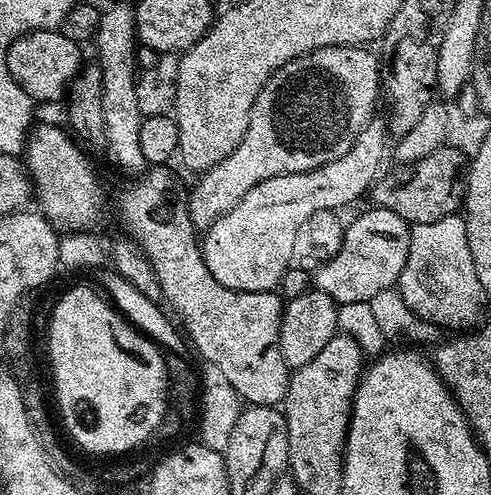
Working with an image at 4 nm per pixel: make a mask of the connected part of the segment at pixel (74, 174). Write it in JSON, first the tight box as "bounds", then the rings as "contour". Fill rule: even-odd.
{"bounds":[22,125,104,231],"contour":[[[40,125],[29,132],[22,160],[34,186],[35,200],[40,200],[39,212],[60,231],[91,230],[100,217],[104,189],[92,161],[72,142],[73,134],[56,125]]]}

